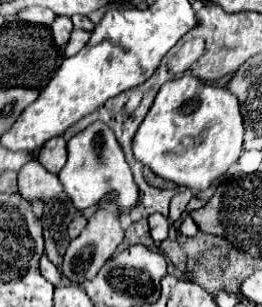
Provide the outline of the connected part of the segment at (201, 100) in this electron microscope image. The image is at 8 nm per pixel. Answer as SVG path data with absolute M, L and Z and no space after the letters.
M195 76L167 82L133 140L135 158L157 176L187 186L193 192L207 190L219 180L243 150L243 118L237 98L219 86L209 86Z

